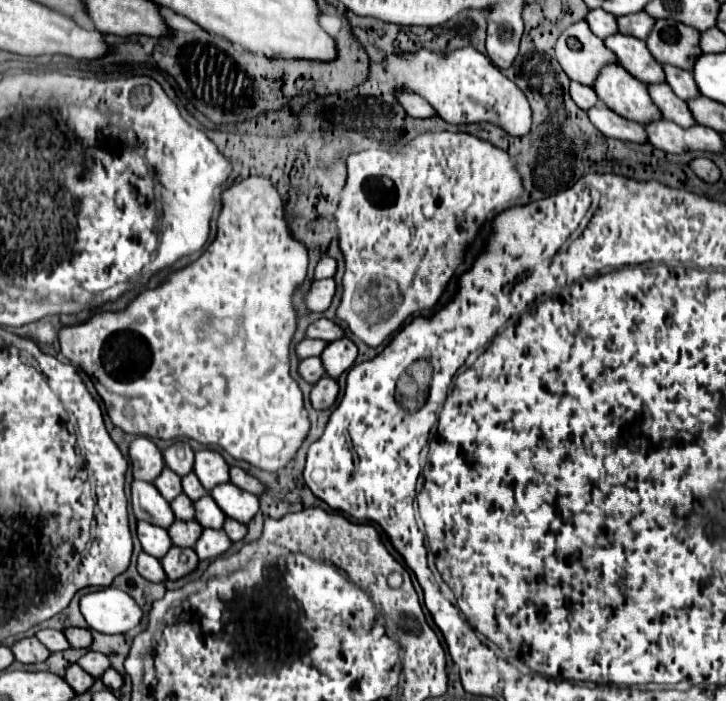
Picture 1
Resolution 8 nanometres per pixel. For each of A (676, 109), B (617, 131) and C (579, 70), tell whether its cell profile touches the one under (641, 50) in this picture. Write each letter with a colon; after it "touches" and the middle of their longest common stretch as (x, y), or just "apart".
A: touches (655, 82)
B: apart
C: touches (610, 50)

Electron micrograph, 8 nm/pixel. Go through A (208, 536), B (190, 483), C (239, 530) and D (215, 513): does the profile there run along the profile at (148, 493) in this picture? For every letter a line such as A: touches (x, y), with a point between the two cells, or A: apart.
A: apart
B: apart
C: apart
D: apart

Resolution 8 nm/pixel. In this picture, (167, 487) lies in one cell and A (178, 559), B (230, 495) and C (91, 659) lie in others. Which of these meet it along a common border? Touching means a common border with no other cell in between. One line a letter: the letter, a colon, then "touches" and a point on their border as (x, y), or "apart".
A: apart
B: apart
C: apart

